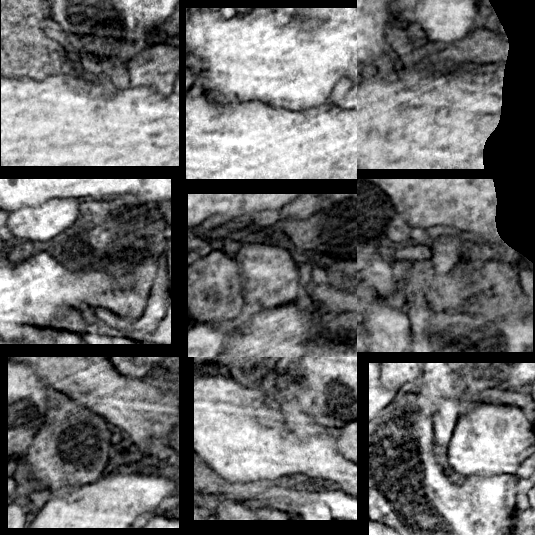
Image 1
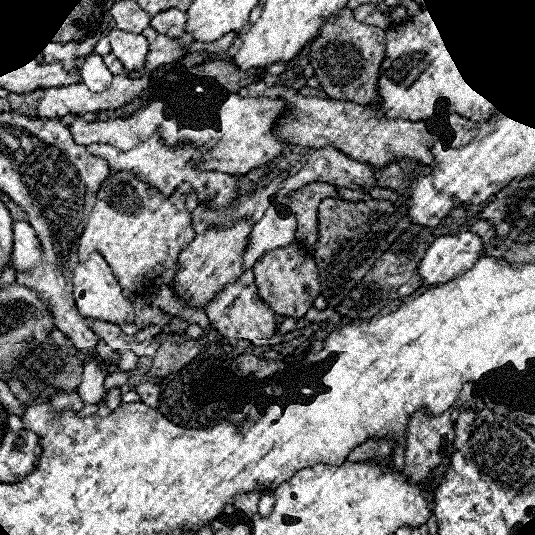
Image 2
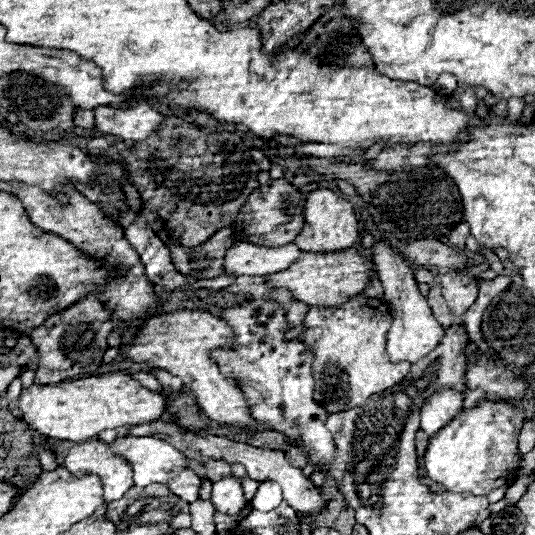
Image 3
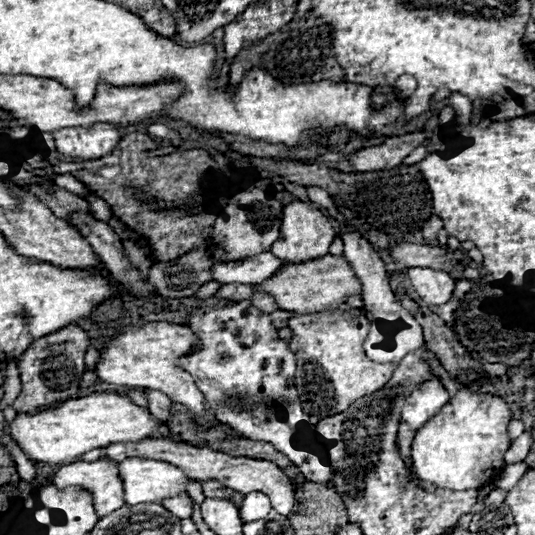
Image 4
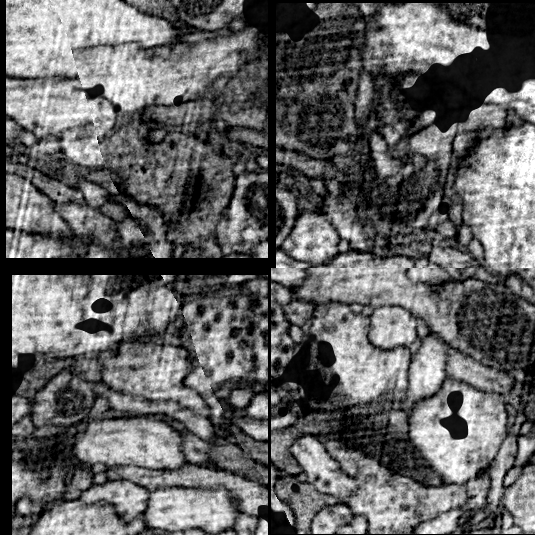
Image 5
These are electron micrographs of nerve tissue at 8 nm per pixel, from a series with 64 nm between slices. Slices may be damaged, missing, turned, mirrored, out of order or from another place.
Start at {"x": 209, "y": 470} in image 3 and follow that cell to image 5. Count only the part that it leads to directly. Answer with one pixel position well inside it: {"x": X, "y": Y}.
{"x": 245, "y": 526}

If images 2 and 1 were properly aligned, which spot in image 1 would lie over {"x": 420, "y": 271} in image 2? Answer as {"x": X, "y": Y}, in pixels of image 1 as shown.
{"x": 73, "y": 218}

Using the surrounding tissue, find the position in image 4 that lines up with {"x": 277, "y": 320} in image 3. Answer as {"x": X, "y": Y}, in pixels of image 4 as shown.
{"x": 255, "y": 330}

